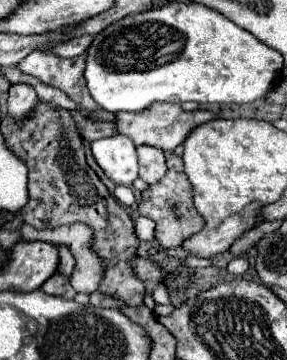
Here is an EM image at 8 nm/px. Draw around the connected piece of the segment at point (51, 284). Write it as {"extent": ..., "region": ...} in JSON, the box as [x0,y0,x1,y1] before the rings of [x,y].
{"extent":[41,274,75,298],"region":[[[53,274],[43,286],[41,286],[43,292],[47,294],[53,294],[53,296],[63,296],[63,298],[75,298],[75,290],[73,286],[69,284],[69,278],[65,274]]]}

